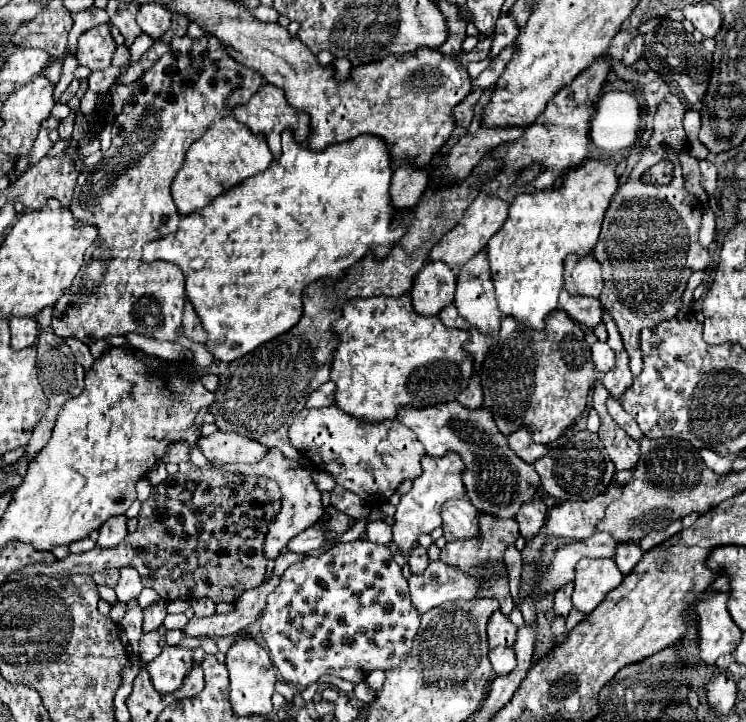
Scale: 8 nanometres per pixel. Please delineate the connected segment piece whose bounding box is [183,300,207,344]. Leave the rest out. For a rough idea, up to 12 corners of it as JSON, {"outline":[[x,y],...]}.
{"outline":[[185,302],[183,328],[187,338],[205,344],[205,332],[193,304]]}

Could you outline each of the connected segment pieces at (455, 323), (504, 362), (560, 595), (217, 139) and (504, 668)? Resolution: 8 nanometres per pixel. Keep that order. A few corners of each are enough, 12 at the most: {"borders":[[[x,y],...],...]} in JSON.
{"borders":[[[453,304],[439,312],[449,328],[471,330]],[[505,316],[479,382],[501,434],[555,442],[597,382],[581,324]],[[573,582],[555,594],[557,616],[567,616],[573,608]],[[229,116],[189,146],[171,184],[179,214],[265,170],[263,134]],[[497,646],[489,650],[491,666],[497,674],[515,668],[513,648]]]}

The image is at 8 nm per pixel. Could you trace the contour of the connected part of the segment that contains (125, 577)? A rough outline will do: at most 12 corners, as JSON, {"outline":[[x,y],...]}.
{"outline":[[133,566],[121,568],[115,586],[117,598],[127,602],[137,598],[143,584]]}

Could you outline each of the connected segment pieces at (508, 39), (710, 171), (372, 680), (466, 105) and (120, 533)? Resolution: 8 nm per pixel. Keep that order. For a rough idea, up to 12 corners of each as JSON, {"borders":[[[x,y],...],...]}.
{"borders":[[[501,14],[495,32],[491,58],[519,36],[511,14]],[[699,160],[701,186],[713,194],[717,168],[709,160]],[[381,670],[369,672],[367,686],[373,694],[383,686],[385,674]],[[473,88],[455,108],[457,126],[469,128],[481,88]],[[111,516],[97,544],[113,548],[127,536],[127,516]]]}

